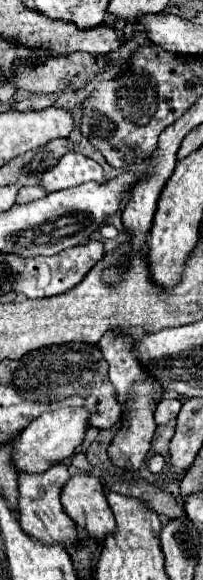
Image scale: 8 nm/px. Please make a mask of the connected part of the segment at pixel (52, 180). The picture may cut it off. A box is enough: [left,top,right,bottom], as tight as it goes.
[41,151,105,191]

